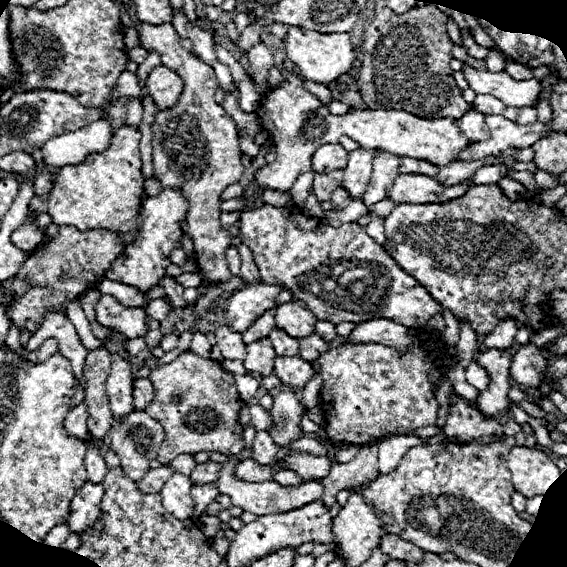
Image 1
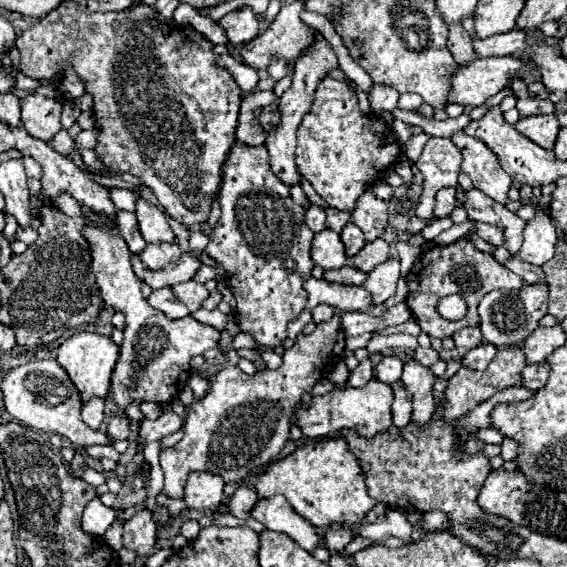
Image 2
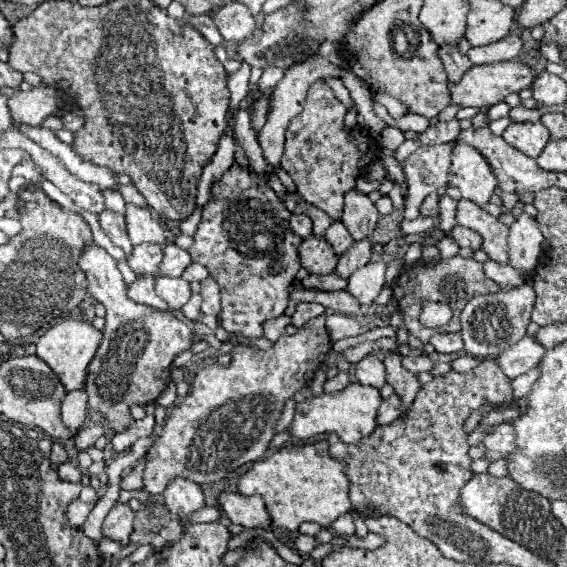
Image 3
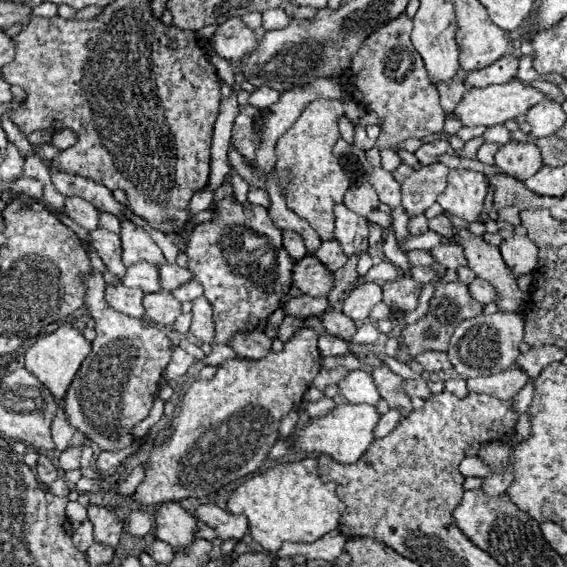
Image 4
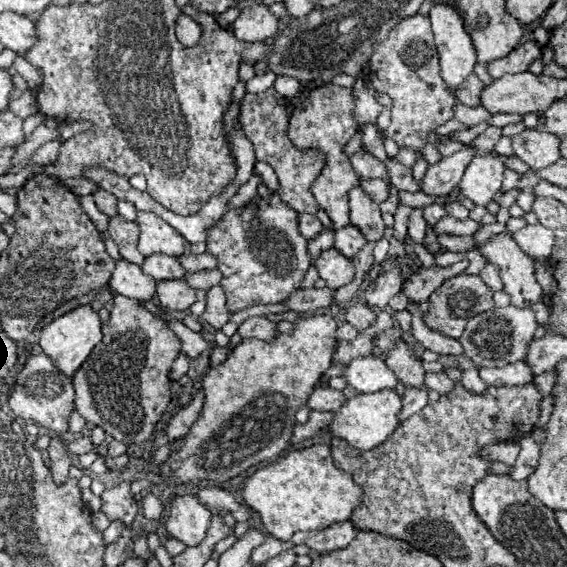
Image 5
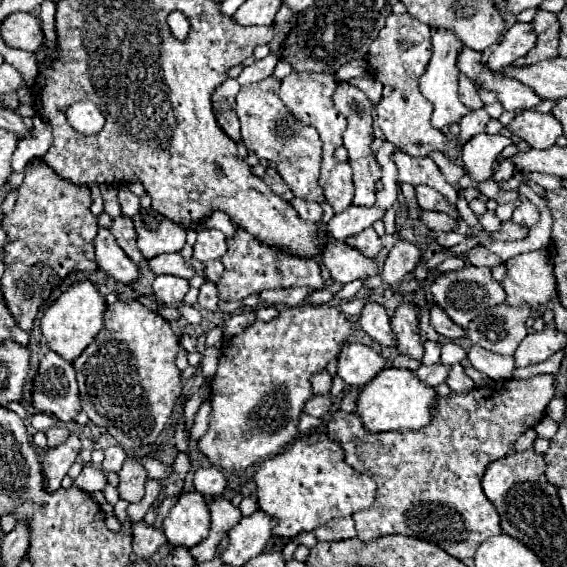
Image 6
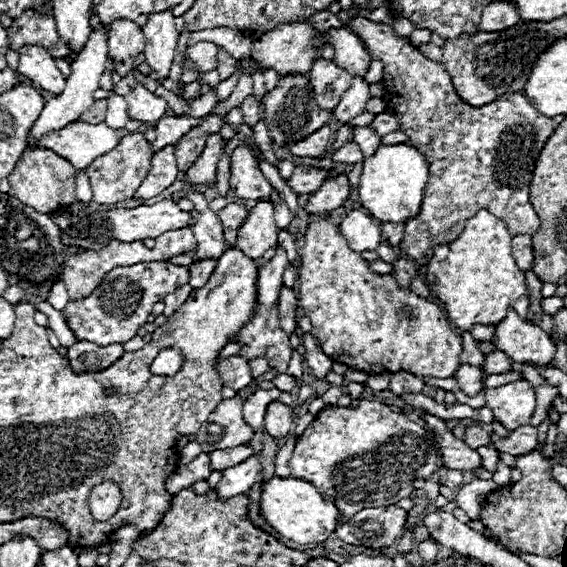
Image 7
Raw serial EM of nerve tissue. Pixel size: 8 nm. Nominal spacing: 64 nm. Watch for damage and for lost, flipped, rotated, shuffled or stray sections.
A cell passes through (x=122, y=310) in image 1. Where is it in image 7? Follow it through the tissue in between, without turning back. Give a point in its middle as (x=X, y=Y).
(x=305, y=179)

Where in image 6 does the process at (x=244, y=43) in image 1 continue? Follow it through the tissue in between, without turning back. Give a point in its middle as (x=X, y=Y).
(x=56, y=391)

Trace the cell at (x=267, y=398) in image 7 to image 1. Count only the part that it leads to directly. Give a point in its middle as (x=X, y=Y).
(x=383, y=170)

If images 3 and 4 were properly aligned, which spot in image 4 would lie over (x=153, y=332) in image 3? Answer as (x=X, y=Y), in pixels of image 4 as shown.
(x=142, y=349)

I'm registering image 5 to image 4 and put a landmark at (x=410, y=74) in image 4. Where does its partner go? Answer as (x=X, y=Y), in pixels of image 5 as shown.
(x=426, y=64)

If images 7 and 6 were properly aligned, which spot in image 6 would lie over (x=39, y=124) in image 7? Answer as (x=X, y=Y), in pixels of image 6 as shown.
(x=457, y=44)

